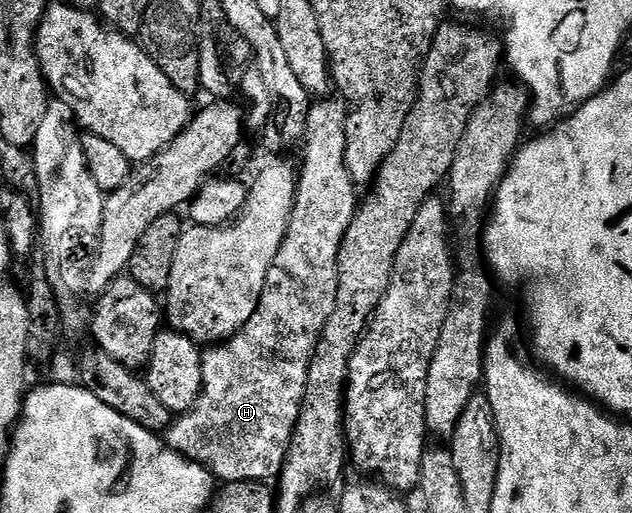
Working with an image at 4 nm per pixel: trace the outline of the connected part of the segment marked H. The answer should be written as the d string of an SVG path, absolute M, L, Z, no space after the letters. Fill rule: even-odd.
M326 98L321 102L311 103L310 113L308 114L308 122L306 123L306 135L302 148L302 168L297 173L298 189L294 195L294 209L292 210L292 218L290 225L286 231L284 242L280 246L280 250L274 259L272 270L268 270L268 278L264 282L264 290L260 302L256 306L256 314L252 314L252 318L248 318L246 325L241 328L236 335L231 336L229 340L219 343L217 346L210 346L202 353L202 393L198 395L198 401L194 407L188 412L183 412L171 423L170 427L164 433L166 445L172 450L176 450L180 455L186 457L187 460L203 464L206 469L212 473L219 481L226 484L235 484L236 482L244 482L245 480L257 480L259 482L270 482L281 476L282 467L286 461L288 454L288 446L290 439L294 433L298 419L300 418L300 410L302 409L302 399L304 398L304 390L308 382L308 370L310 363L314 357L314 351L318 345L318 340L322 336L324 326L328 322L328 318L332 314L332 310L336 306L336 290L338 289L338 259L340 258L340 246L344 242L344 234L348 230L348 226L352 222L355 211L360 203L359 196L354 194L356 185L353 178L348 174L346 169L346 118L348 109L341 99Z

